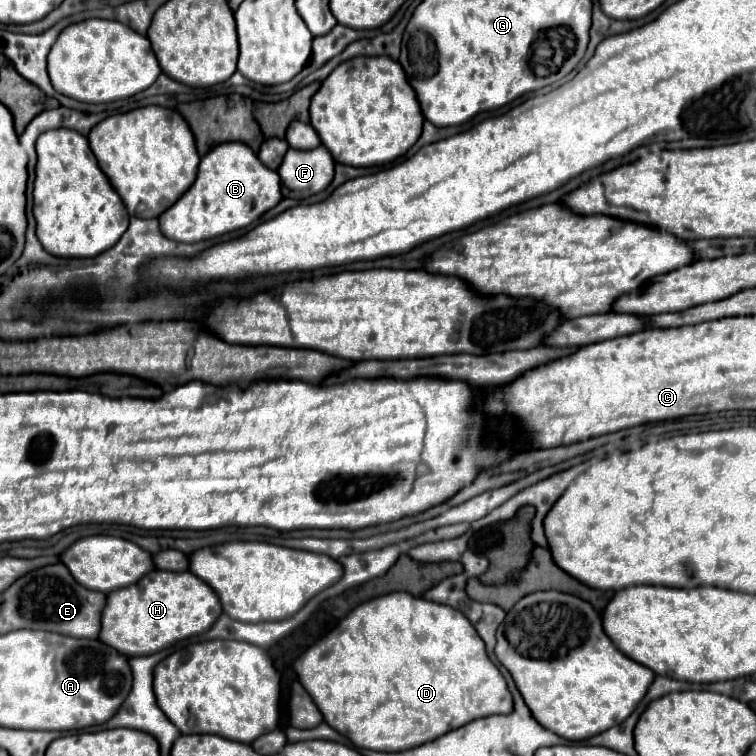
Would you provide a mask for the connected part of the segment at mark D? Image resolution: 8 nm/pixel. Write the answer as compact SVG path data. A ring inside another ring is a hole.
M408 592L384 594L384 596L372 598L360 606L356 606L344 620L340 620L340 624L330 634L326 634L322 640L318 640L312 648L308 648L296 660L294 670L300 678L300 682L306 686L308 694L312 694L312 698L316 698L316 702L320 702L320 708L324 710L324 720L334 730L344 734L354 746L368 748L368 750L400 752L400 750L430 742L430 740L434 740L446 732L452 732L452 730L456 730L456 728L460 728L460 726L464 726L476 718L484 718L484 716L492 716L492 714L510 714L514 710L514 702L512 702L512 694L508 690L508 684L506 684L504 676L500 674L500 670L496 668L496 664L488 658L486 644L478 636L476 628L468 622L468 618L464 614L460 614L460 610L454 610L452 606L430 602L426 598L418 598L418 596L412 596Z

